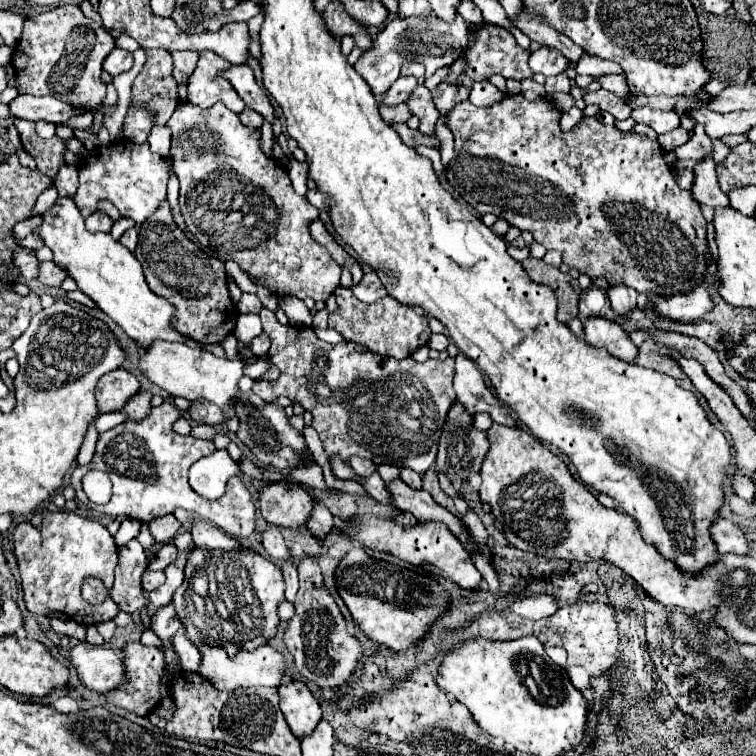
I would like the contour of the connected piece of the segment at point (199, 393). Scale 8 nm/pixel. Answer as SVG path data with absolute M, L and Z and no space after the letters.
M154 340L152 346L144 350L140 356L140 372L156 386L166 390L172 396L182 396L186 400L204 398L208 402L218 404L220 408L228 408L238 394L238 380L242 376L240 360L222 360L210 354L204 348L192 350L180 342Z

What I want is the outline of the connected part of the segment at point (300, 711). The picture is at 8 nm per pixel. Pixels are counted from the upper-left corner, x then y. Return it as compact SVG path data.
M300 680L282 684L278 688L280 694L280 710L296 738L302 738L304 734L310 734L316 724L320 722L322 710L318 700L312 696L308 686Z

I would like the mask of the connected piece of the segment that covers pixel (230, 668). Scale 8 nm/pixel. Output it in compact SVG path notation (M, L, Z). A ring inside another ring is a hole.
M194 642L202 660L198 674L202 674L216 690L234 690L240 686L280 686L284 678L284 658L278 650L270 646L258 646L254 650L238 650L236 656L228 656L220 646L208 646L202 642Z

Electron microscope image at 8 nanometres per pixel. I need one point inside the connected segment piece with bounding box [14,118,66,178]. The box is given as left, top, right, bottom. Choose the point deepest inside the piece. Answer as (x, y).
(48, 153)

